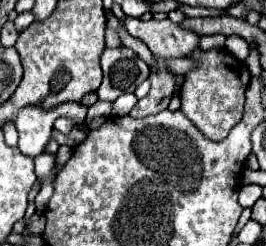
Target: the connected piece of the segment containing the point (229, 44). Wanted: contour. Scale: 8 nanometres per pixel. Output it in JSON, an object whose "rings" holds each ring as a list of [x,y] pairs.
{"rings":[[[232,36],[232,38],[228,38],[226,40],[226,50],[232,54],[232,56],[236,56],[238,60],[246,60],[246,56],[248,56],[248,44],[242,40],[242,38],[238,38],[238,36]]]}

